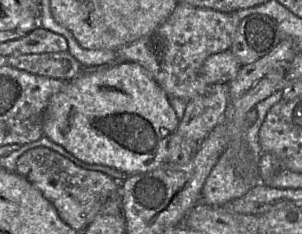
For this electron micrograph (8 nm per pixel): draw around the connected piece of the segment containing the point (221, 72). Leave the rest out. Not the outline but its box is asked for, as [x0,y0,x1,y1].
[200,51,242,85]

